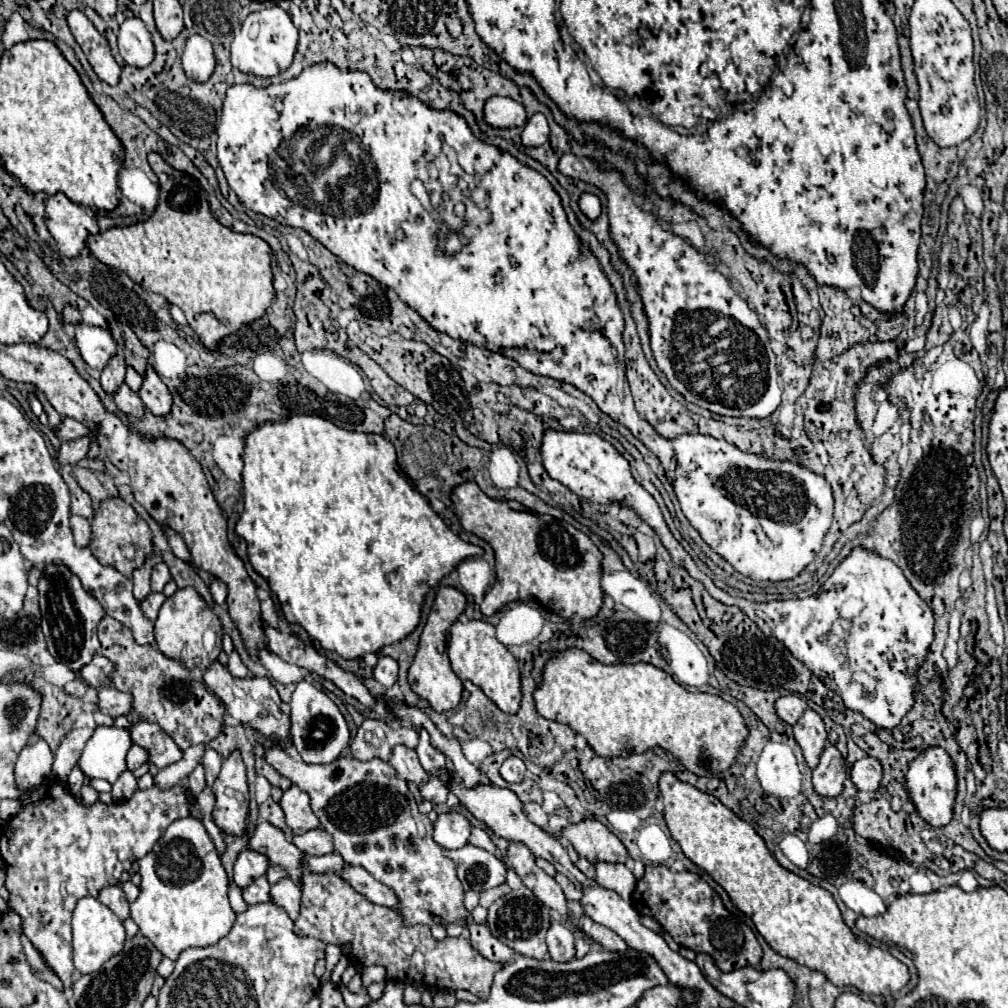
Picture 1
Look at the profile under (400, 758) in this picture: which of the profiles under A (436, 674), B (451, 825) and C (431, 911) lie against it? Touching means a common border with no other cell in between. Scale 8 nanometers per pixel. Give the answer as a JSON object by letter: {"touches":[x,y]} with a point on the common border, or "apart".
{"A":"apart","B":"apart","C":{"touches":[396,772]}}

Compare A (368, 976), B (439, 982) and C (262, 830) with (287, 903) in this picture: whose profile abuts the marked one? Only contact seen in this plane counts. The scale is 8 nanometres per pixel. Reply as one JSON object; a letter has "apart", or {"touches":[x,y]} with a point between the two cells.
{"A":"apart","B":{"touches":[300,903]},"C":{"touches":[293,880]}}

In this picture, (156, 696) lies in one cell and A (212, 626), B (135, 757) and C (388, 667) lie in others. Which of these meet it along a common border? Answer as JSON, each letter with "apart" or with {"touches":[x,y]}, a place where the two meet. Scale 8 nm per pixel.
{"A":{"touches":[175,660]},"B":"apart","C":"apart"}

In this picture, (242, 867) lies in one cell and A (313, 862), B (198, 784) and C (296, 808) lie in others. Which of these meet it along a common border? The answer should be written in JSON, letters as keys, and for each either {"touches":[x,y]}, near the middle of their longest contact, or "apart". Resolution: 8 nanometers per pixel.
{"A":"apart","B":"apart","C":"apart"}

